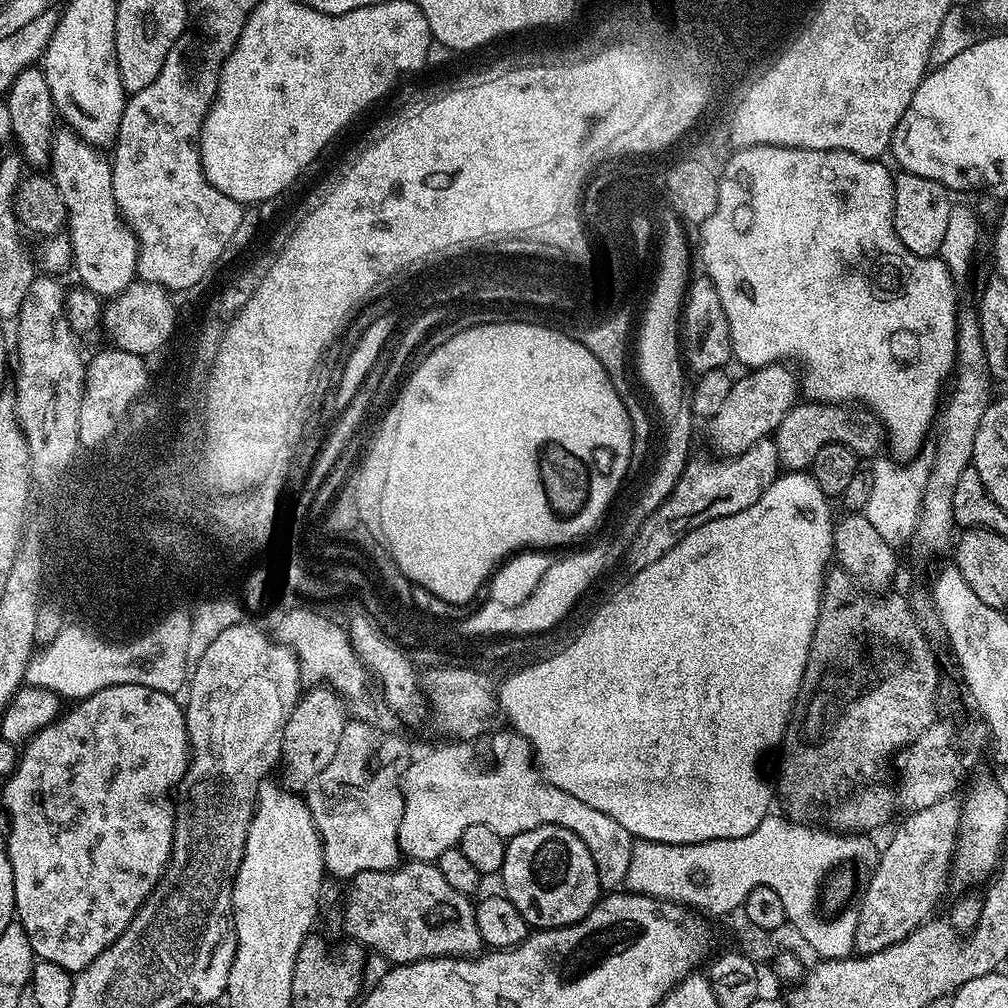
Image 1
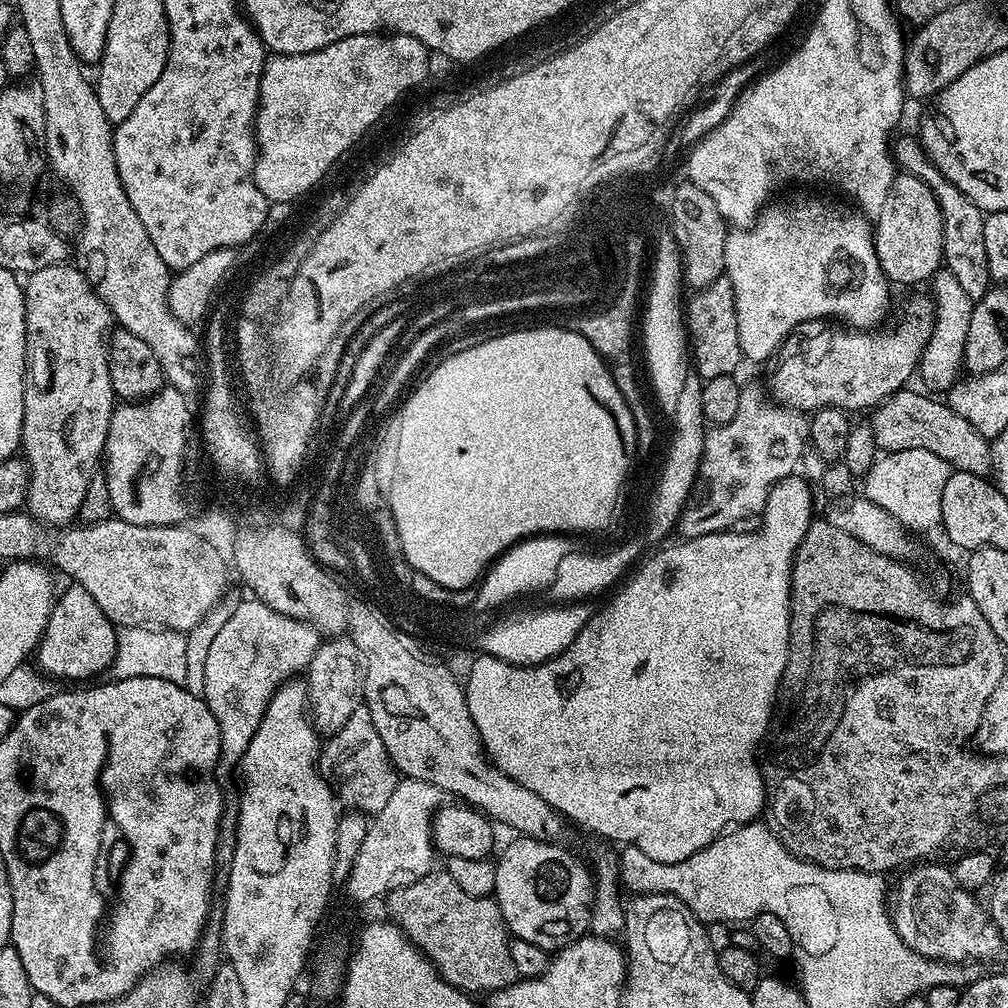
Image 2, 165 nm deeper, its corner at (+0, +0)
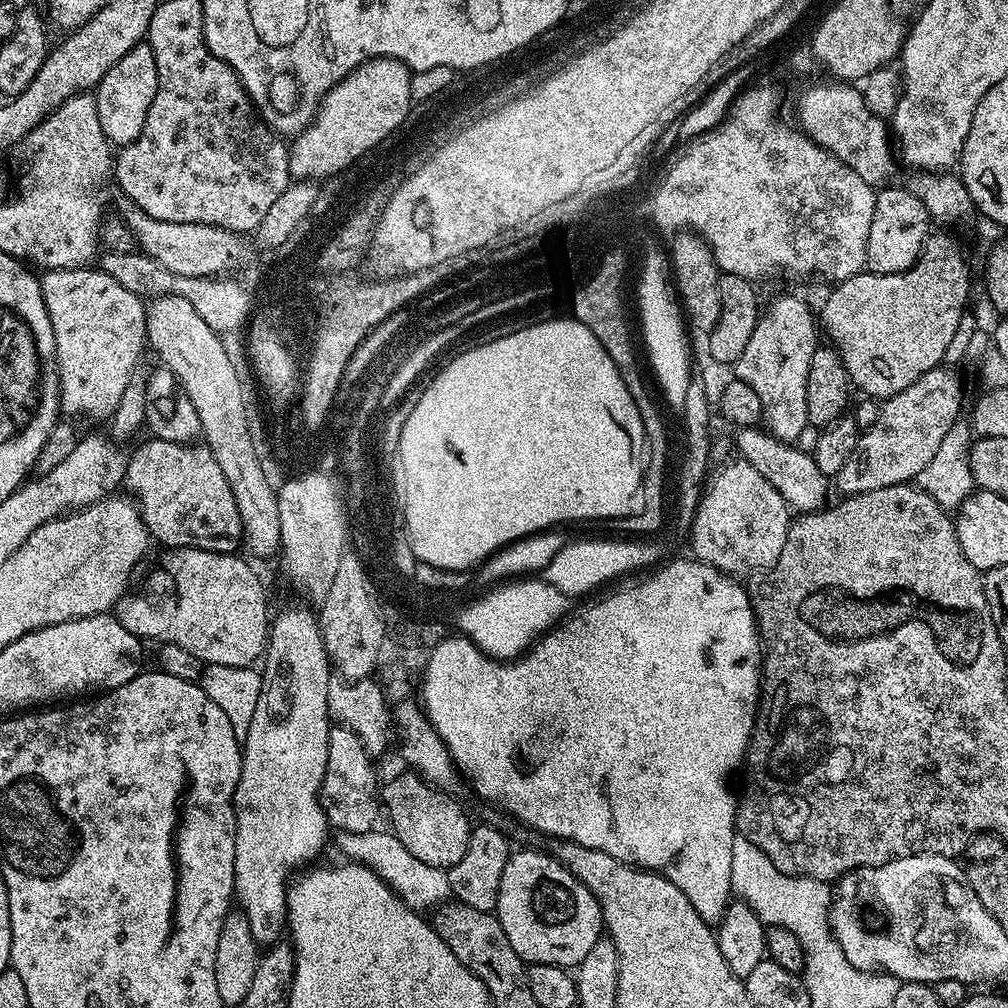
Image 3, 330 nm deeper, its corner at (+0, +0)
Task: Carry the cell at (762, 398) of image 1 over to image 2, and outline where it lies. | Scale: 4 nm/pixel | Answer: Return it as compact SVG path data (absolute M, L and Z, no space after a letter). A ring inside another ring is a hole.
M928 298L917 302L916 316L908 316L901 324L883 330L857 330L828 318L802 322L789 332L778 349L774 360L776 369L772 372L772 388L770 384L771 399L785 408L805 414L817 412L819 408L842 408L849 414L860 412L863 408L871 410L883 400L889 400L909 383L911 376L917 375L920 356L932 336L932 327L933 301Z

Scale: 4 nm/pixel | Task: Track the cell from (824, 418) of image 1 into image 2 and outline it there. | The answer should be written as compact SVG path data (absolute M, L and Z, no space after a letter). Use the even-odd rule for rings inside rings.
M908 386L901 388L889 400L883 400L871 409L872 436L879 451L889 453L921 448L944 459L952 470L987 477L992 471L990 440L956 414L943 399L910 389Z

